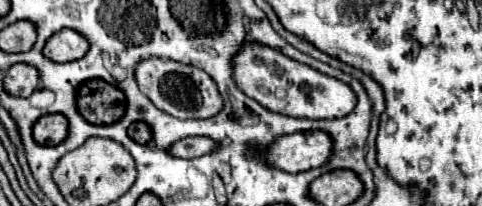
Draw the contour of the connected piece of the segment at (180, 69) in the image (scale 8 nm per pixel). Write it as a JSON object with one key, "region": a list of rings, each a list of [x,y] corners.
{"region":[[[151,57],[137,65],[135,77],[137,77],[139,89],[153,101],[153,105],[177,119],[209,119],[223,109],[223,97],[215,81],[205,71],[193,65]]]}

